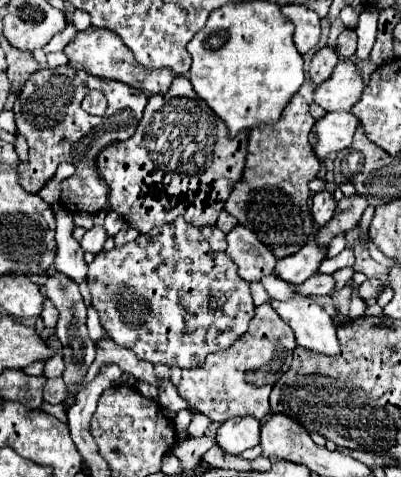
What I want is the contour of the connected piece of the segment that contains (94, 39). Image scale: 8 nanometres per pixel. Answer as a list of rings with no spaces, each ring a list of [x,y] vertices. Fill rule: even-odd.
[[[90,27],[82,33],[78,33],[66,47],[64,53],[68,57],[68,65],[72,65],[78,71],[86,71],[94,77],[102,77],[102,79],[114,79],[114,81],[122,81],[134,89],[142,89],[150,95],[156,93],[166,93],[170,89],[170,83],[174,79],[174,73],[170,69],[146,69],[138,63],[130,63],[130,49],[122,43],[122,39],[118,39],[112,31],[108,29],[98,29],[98,27]]]

